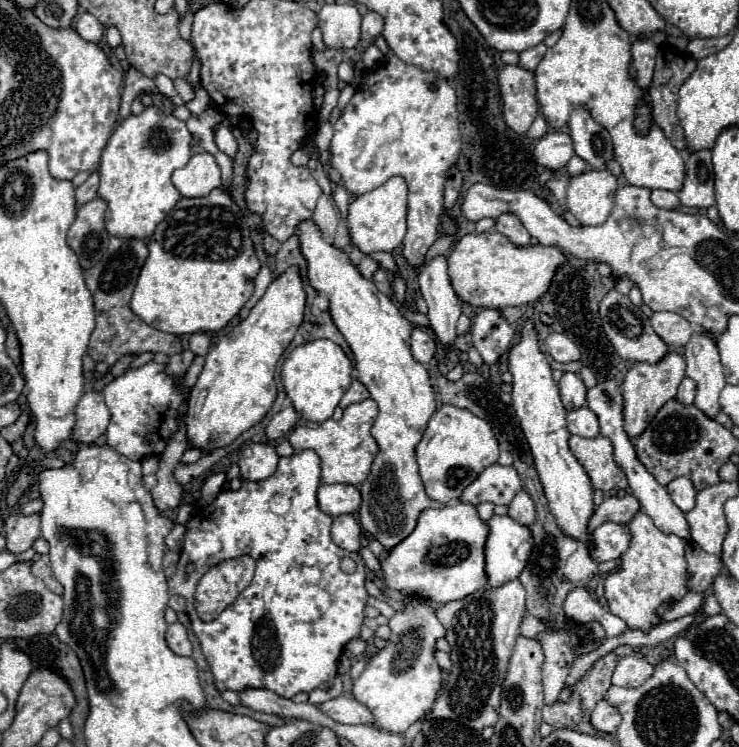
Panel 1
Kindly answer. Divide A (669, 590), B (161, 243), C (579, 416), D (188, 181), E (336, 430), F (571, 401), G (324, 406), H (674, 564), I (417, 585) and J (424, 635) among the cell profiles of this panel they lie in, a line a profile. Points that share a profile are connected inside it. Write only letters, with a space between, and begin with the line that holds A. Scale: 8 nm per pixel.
A H
B
C
D
E
F
G
I
J

